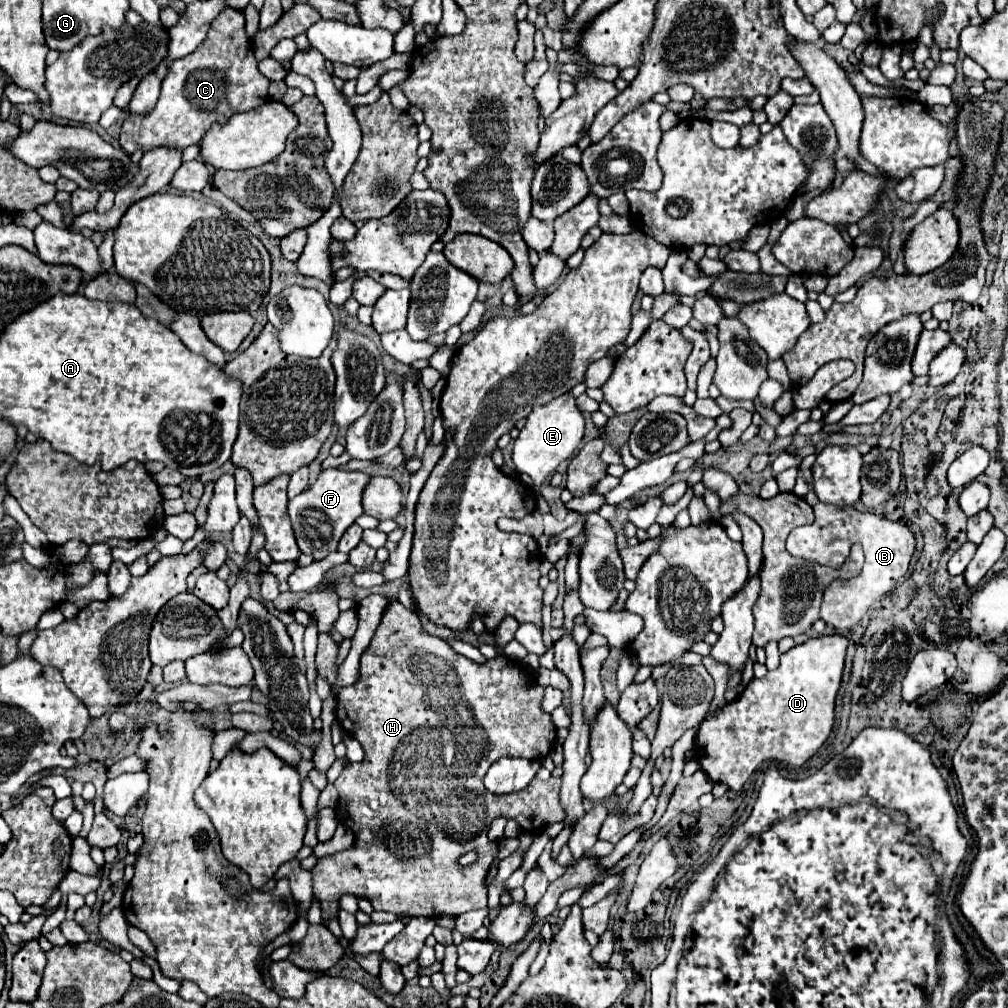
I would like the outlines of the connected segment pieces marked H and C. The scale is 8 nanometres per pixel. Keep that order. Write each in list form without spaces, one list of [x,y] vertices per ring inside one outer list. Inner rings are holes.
[[[398,601],[388,603],[372,645],[360,659],[360,681],[342,687],[338,693],[336,719],[348,735],[360,741],[366,757],[360,763],[348,763],[334,783],[340,791],[336,815],[342,825],[354,831],[356,841],[348,851],[318,859],[312,869],[314,897],[320,901],[322,919],[338,917],[342,895],[368,899],[374,911],[394,911],[396,915],[408,913],[412,917],[438,917],[444,913],[462,915],[472,909],[484,909],[488,901],[484,877],[498,855],[498,845],[492,845],[486,835],[490,823],[496,817],[506,817],[514,819],[522,831],[536,833],[566,817],[559,799],[561,778],[536,779],[538,785],[532,783],[526,793],[512,795],[488,793],[482,783],[488,767],[496,759],[542,759],[554,745],[556,727],[552,717],[540,709],[544,689],[536,683],[530,685],[528,671],[502,653],[504,645],[514,639],[516,629],[518,623],[506,617],[496,631],[496,649],[500,655],[478,665],[458,655],[448,643],[442,643],[442,639],[424,633],[414,611]],[[468,851],[476,851],[478,859],[468,867],[460,867],[458,859]]]
[[[224,9],[200,47],[170,63],[166,77],[162,79],[162,93],[156,107],[140,121],[122,123],[120,145],[126,153],[138,149],[152,151],[156,147],[180,149],[196,145],[206,129],[214,123],[226,123],[230,115],[244,113],[260,107],[268,101],[270,81],[258,71],[258,63],[252,55],[252,45],[244,31],[244,13],[238,9]]]

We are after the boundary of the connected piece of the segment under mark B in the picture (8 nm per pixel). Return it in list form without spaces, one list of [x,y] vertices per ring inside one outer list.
[[[818,503],[814,505],[814,515],[818,515],[818,523],[822,523],[822,527],[830,527],[830,535],[842,535],[842,539],[850,539],[850,543],[860,543],[864,549],[864,567],[860,571],[860,577],[848,581],[836,579],[824,591],[822,599],[820,619],[838,631],[844,631],[854,627],[864,617],[864,613],[876,601],[880,601],[898,583],[898,579],[906,575],[916,539],[904,523],[890,521],[876,513],[858,511],[854,507],[830,507]]]

